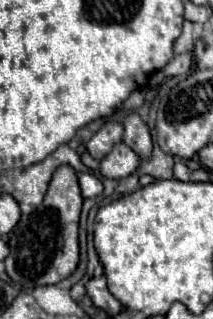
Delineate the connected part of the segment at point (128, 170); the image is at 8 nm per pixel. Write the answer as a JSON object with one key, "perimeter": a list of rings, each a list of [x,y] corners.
{"perimeter":[[[119,142],[99,164],[99,172],[105,178],[127,178],[131,176],[139,166],[139,158],[137,154],[123,142]]]}

